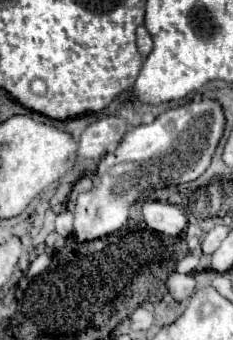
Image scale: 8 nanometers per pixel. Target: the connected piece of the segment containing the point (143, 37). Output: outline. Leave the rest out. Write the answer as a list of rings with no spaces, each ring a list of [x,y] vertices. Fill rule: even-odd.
[[[143,25],[137,29],[137,47],[139,47],[139,53],[143,57],[147,57],[153,49],[153,39],[151,39],[151,35],[147,33],[147,29]]]

